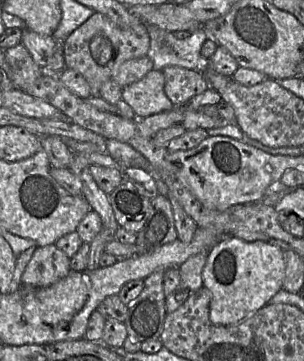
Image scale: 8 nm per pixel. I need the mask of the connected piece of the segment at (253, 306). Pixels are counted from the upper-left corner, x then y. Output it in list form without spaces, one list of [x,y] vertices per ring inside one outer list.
[[[227,237],[216,244],[207,254],[202,271],[203,287],[211,294],[209,319],[214,325],[236,325],[253,316],[267,305],[282,289],[285,276],[283,250],[263,241],[248,242],[237,237]]]

